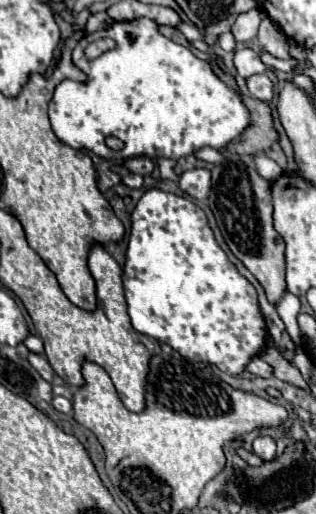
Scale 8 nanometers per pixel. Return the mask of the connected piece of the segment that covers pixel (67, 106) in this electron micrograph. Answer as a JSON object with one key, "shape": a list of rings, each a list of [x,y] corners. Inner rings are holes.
{"shape":[[[150,19],[122,21],[80,39],[72,61],[88,79],[84,83],[64,79],[48,107],[52,131],[62,143],[72,149],[88,149],[104,159],[142,155],[180,159],[204,145],[222,149],[248,127],[248,111],[240,97],[214,75],[206,61],[162,37],[156,27]],[[102,37],[116,41],[114,53],[88,61],[84,47]],[[106,135],[124,141],[124,149],[112,151],[106,147]]]}

